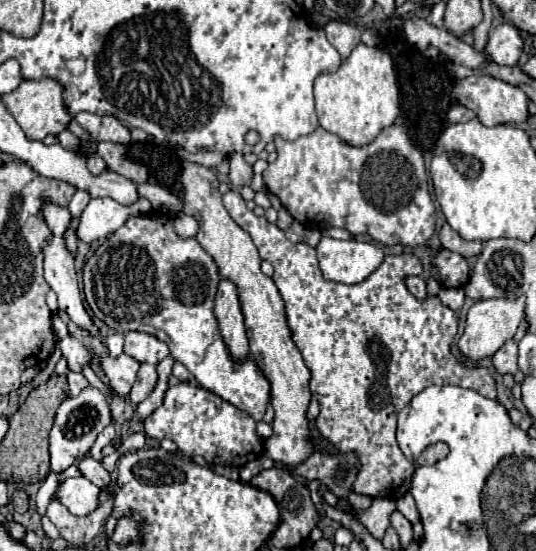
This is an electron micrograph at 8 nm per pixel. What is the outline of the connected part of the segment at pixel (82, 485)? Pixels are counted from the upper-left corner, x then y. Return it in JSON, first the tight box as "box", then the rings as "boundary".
{"box":[55,477,99,515],"boundary":[[[83,477],[65,479],[55,491],[55,499],[59,499],[73,515],[91,513],[99,505],[97,495],[99,495],[99,487]]]}

